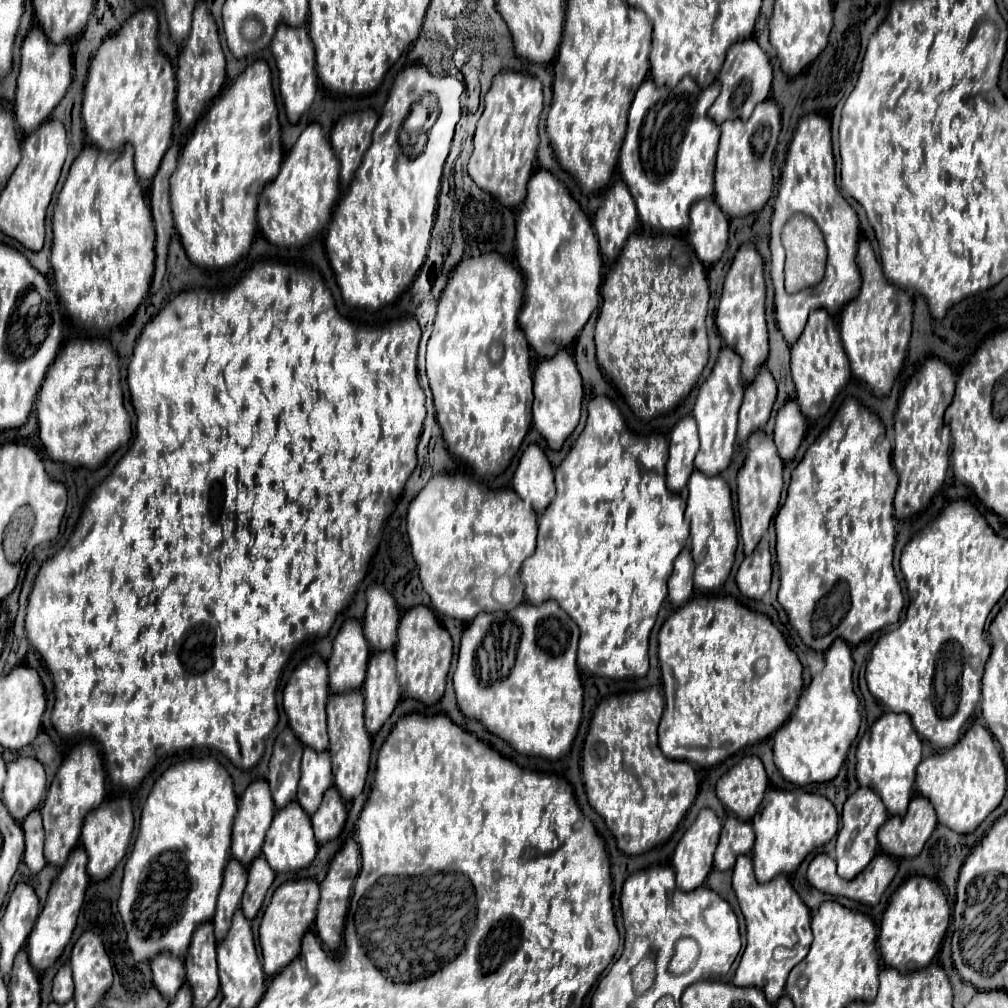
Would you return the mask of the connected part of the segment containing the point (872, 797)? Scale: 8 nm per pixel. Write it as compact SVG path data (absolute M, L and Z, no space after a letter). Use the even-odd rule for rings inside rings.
M857 788L843 804L843 828L839 830L837 836L837 846L835 846L835 860L837 860L837 872L845 880L855 878L877 854L877 830L879 826L887 820L889 812L881 798L871 790L871 788Z

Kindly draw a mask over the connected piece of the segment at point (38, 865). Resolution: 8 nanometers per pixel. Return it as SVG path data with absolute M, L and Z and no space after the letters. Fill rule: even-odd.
M39 808L31 810L29 816L21 822L21 828L25 832L25 864L33 874L41 872L41 868L47 864L45 860L45 830L41 826L41 814Z

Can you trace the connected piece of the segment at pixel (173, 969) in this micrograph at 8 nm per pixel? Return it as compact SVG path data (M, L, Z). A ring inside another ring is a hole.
M159 952L151 960L151 970L153 970L153 984L167 998L173 998L175 992L185 982L185 962L183 958L173 956L171 952Z

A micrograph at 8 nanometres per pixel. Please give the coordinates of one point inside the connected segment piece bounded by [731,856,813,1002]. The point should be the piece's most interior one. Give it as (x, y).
(775, 916)

